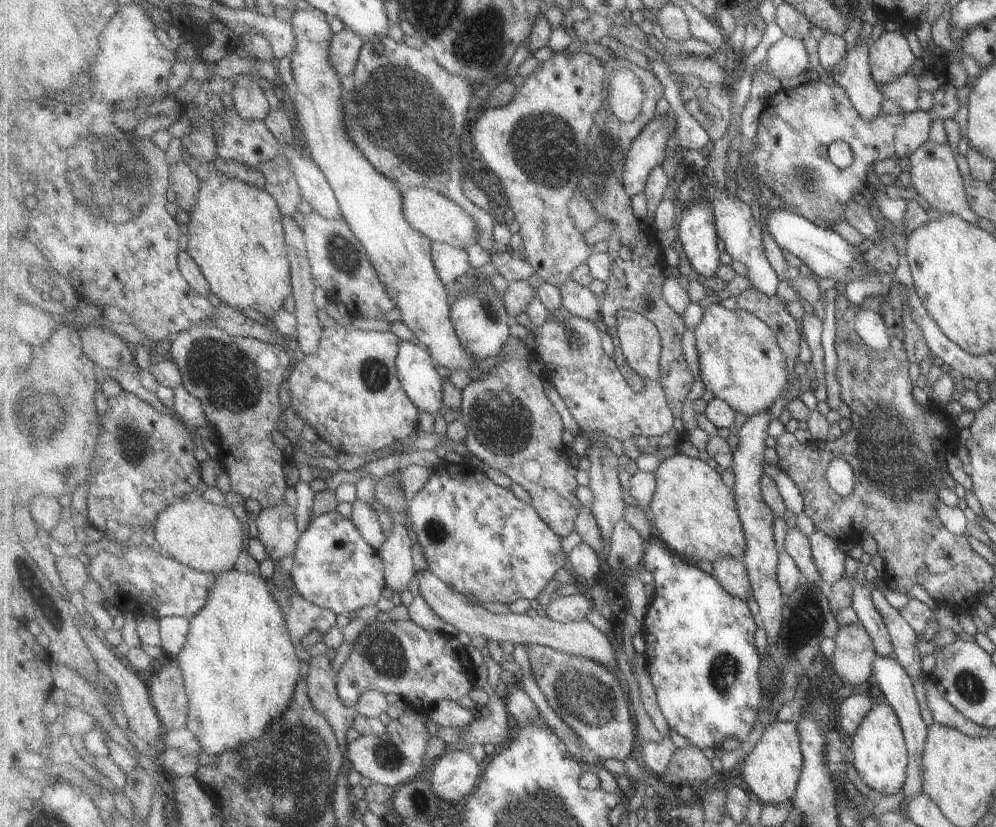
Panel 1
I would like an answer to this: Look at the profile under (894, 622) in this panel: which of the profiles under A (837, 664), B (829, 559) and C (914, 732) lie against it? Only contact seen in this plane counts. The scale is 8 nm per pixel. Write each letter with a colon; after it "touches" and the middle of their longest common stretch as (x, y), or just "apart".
A: apart
B: apart
C: touches (903, 669)

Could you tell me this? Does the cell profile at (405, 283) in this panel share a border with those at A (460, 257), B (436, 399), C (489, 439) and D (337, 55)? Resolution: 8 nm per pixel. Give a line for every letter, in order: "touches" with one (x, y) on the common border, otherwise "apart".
A: touches (434, 265)
B: touches (428, 349)
C: touches (484, 375)
D: touches (330, 60)

